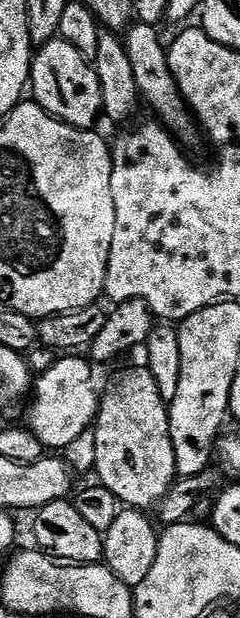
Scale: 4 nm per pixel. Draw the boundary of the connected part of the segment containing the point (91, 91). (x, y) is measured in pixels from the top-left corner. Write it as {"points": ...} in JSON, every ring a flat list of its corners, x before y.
{"points":[[56,37,42,44,31,60,29,91,34,102,45,109,54,119,76,127,79,131,90,131,103,115,103,94,99,78,88,56,83,55,65,38]]}

